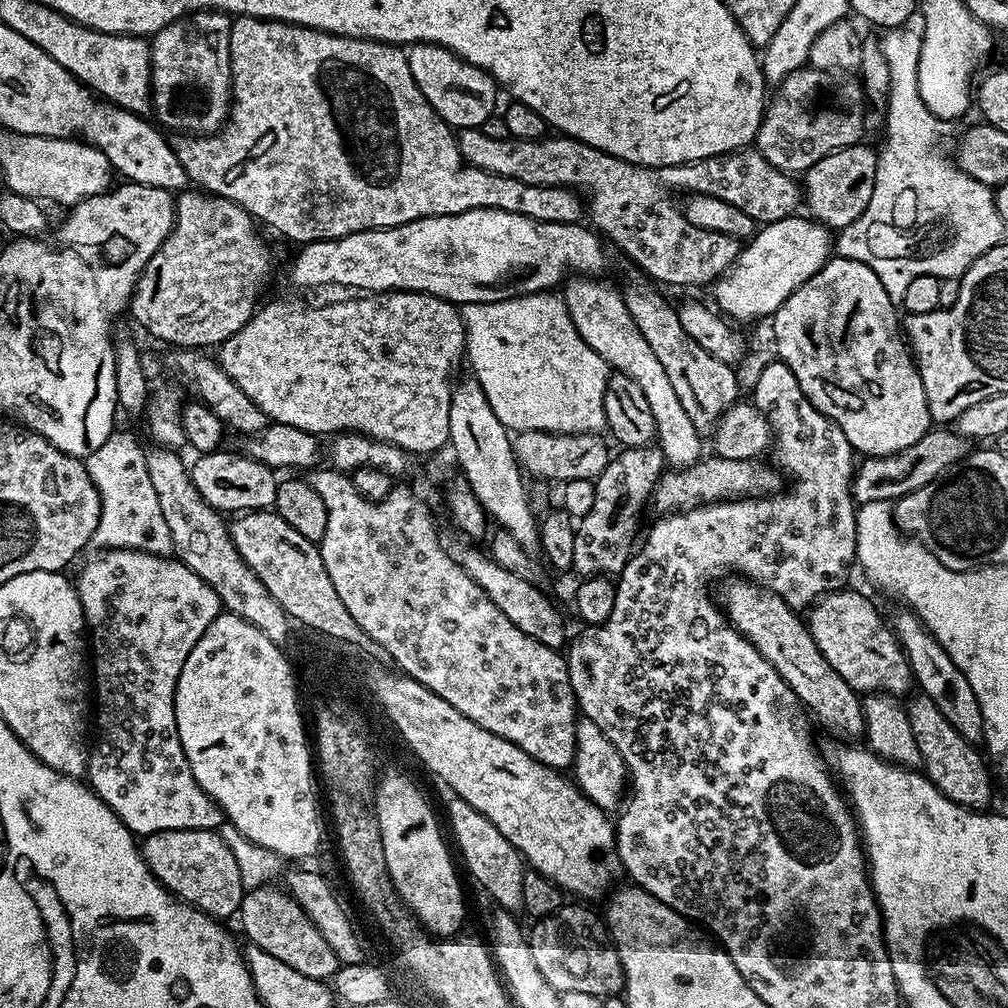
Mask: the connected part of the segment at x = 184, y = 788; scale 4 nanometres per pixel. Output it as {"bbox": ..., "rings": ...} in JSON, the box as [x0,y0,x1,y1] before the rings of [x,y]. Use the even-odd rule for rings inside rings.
{"bbox":[74,548,226,838],"rings":[[[109,548],[96,555],[100,556],[94,557],[81,570],[80,577],[75,577],[74,580],[76,593],[82,602],[86,632],[90,637],[90,652],[94,657],[94,747],[88,758],[87,783],[96,796],[102,798],[102,802],[106,802],[106,806],[110,806],[110,810],[114,810],[114,814],[118,814],[121,822],[137,837],[143,838],[166,830],[219,829],[226,820],[224,812],[204,793],[202,786],[198,786],[190,770],[190,762],[186,762],[186,754],[182,750],[182,742],[178,738],[178,726],[174,718],[174,698],[178,678],[182,674],[182,666],[186,666],[186,658],[190,658],[190,650],[194,650],[198,638],[206,634],[206,626],[210,626],[210,622],[214,622],[214,618],[220,615],[222,605],[218,594],[214,594],[210,585],[202,582],[202,578],[198,578],[198,574],[194,574],[194,570],[190,570],[190,566],[183,564],[179,558],[155,556],[149,552],[139,552],[129,548]]]}

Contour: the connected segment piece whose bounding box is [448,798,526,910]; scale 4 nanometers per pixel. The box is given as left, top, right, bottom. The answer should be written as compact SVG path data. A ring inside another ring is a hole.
M452 798L448 804L448 820L452 823L452 836L460 847L460 856L469 874L497 900L495 903L499 907L519 909L522 905L522 878L526 871L520 851L504 837L498 826L494 826L494 822L490 822L490 818L486 818L486 814L478 814L470 802Z

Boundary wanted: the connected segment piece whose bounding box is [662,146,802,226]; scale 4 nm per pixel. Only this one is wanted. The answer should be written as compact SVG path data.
M755 147L739 152L727 152L705 160L692 160L688 164L675 164L663 169L664 184L668 188L681 188L684 194L710 195L730 202L756 221L757 225L773 224L793 215L802 204L802 188L787 172L780 172Z

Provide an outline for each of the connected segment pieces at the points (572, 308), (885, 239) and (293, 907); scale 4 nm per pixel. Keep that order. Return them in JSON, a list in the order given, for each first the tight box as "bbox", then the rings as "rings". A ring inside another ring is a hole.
[{"bbox":[562,279,702,469],"rings":[[[569,279],[562,288],[562,299],[566,310],[586,346],[590,346],[594,354],[602,357],[608,363],[609,369],[638,382],[638,390],[642,390],[642,398],[646,398],[646,402],[650,405],[650,414],[654,414],[655,443],[665,461],[673,469],[689,468],[691,464],[696,464],[702,459],[702,451],[700,452],[702,433],[696,429],[694,422],[690,422],[670,382],[670,377],[662,367],[662,362],[658,362],[654,350],[650,350],[646,338],[642,338],[642,330],[638,330],[634,318],[630,318],[630,310],[626,310],[623,295],[617,289],[615,292],[610,285],[599,284],[596,280],[599,279]]]},{"bbox":[834,26,1006,305],"rings":[[[901,26],[898,28],[887,29],[879,37],[880,49],[882,54],[886,54],[886,66],[890,66],[890,90],[888,91],[888,107],[886,109],[886,133],[888,132],[888,141],[884,144],[884,149],[879,149],[876,158],[876,177],[874,178],[874,194],[870,194],[870,206],[866,206],[866,210],[856,219],[850,226],[839,229],[838,235],[834,240],[834,248],[839,255],[862,262],[866,266],[870,266],[870,270],[874,270],[874,274],[878,274],[878,282],[882,282],[882,286],[886,286],[886,294],[890,294],[893,304],[902,305],[902,294],[906,294],[906,285],[918,278],[922,274],[930,274],[931,276],[963,276],[964,272],[969,268],[975,260],[982,254],[986,254],[986,250],[990,250],[994,245],[1001,243],[1003,232],[1006,232],[1006,226],[1002,222],[1002,218],[998,214],[998,206],[994,199],[994,192],[989,185],[978,182],[974,178],[970,178],[970,174],[966,174],[962,169],[957,168],[951,155],[943,156],[938,149],[932,148],[936,144],[936,135],[943,128],[946,128],[945,121],[936,119],[932,111],[924,105],[918,90],[918,58],[920,57],[920,41],[922,39],[919,31],[911,32],[911,27]]]},{"bbox":[238,886,338,981],"rings":[[[265,886],[245,891],[238,920],[244,927],[245,934],[249,936],[247,939],[266,950],[266,954],[274,954],[274,958],[286,962],[286,966],[294,966],[294,970],[315,980],[327,981],[336,973],[338,967],[334,950],[330,950],[326,938],[322,938],[322,934],[314,926],[314,922],[310,922],[302,906],[298,906],[298,902],[294,902],[287,891],[274,887]]]}]

